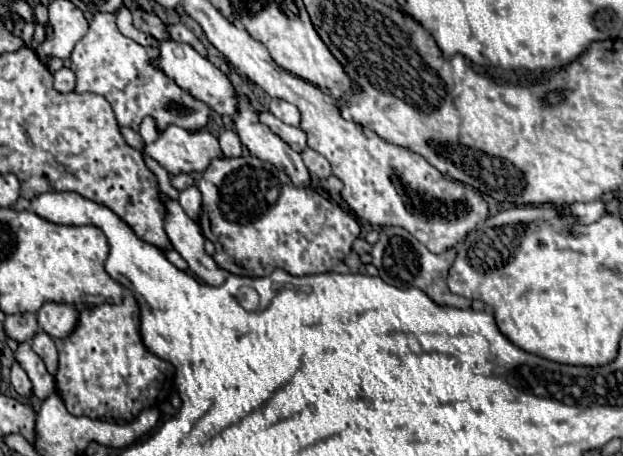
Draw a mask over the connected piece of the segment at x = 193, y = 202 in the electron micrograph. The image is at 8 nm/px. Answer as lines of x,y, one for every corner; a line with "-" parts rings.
195,185
189,187
189,189
185,189
185,191
181,191
179,205
185,209
185,213
191,219
197,219
199,213
201,213
201,191

